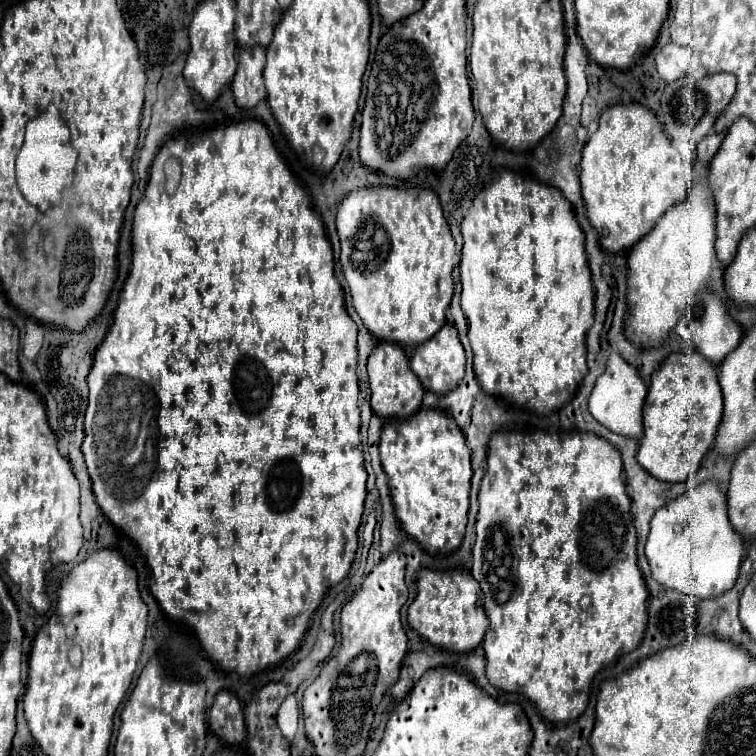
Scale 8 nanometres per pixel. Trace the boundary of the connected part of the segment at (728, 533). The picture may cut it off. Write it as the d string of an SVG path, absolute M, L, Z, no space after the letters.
M705 481L655 511L645 555L661 587L697 599L715 599L735 585L745 555L743 543L743 537L729 525L725 491L717 481Z

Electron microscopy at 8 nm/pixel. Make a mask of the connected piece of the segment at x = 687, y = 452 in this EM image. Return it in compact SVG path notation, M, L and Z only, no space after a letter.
M698 352L689 355L671 353L661 363L661 369L651 377L651 385L647 391L645 409L643 409L643 439L637 451L637 461L647 473L655 475L657 479L687 481L693 477L693 473L701 465L701 459L713 445L717 427L721 423L723 399L717 381L717 367L711 361L703 359Z

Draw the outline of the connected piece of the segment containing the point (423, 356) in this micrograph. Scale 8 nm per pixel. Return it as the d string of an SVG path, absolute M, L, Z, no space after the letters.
M445 323L435 337L431 337L425 343L415 347L415 353L411 357L411 369L415 371L419 381L425 385L425 389L429 389L437 395L445 395L455 385L459 385L459 381L463 379L463 371L465 371L465 351L463 351L459 333L453 327L453 323Z

